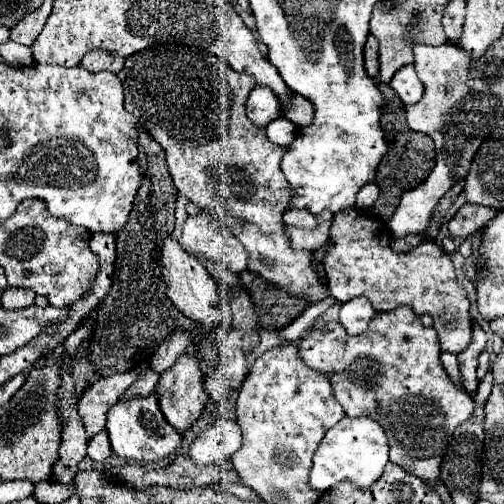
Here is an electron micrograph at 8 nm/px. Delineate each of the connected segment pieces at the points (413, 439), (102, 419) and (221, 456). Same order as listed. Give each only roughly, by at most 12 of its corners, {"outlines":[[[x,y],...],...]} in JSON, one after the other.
{"outlines":[[[410,307],[346,335],[316,321],[298,357],[392,463],[426,483],[474,401]],[[142,367],[94,383],[78,403],[92,439],[106,425],[108,409],[142,377]],[[220,419],[190,445],[194,465],[220,465],[242,443],[236,421]]]}

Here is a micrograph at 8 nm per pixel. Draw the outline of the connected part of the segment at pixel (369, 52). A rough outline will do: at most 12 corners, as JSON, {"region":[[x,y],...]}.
{"region":[[370,35],[364,47],[366,73],[378,75],[378,41]]}

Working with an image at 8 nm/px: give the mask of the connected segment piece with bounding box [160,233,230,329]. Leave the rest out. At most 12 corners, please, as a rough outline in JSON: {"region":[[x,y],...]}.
{"region":[[166,237],[162,275],[172,303],[198,327],[230,325],[198,257]]}

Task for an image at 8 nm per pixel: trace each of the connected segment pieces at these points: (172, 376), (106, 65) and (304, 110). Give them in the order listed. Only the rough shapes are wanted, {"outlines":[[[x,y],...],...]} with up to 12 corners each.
{"outlines":[[[192,355],[158,379],[166,421],[186,433],[202,417],[208,393]],[[104,49],[84,55],[82,67],[88,71],[124,69],[124,57]],[[292,93],[282,117],[296,127],[310,125],[314,107]]]}

